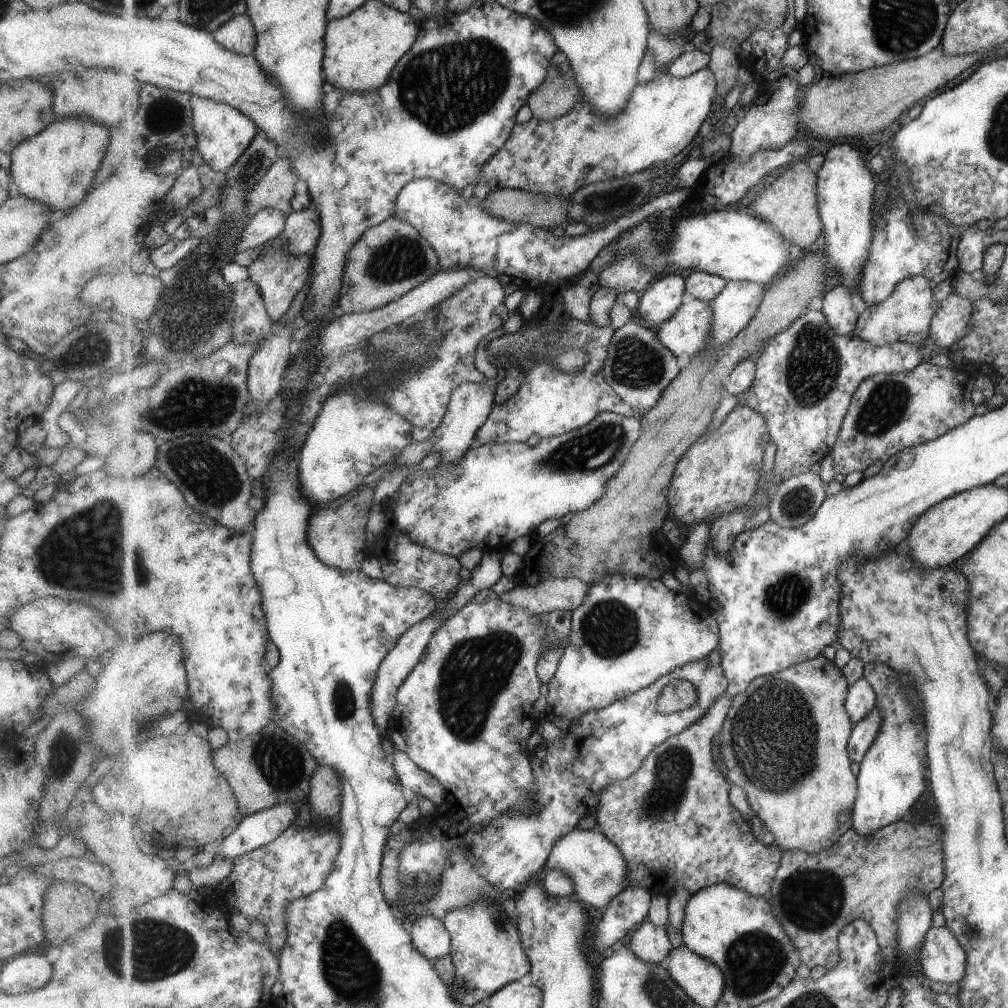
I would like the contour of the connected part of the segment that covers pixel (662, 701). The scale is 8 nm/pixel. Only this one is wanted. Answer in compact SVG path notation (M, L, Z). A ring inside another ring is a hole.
M676 678L662 691L659 698L659 710L665 714L676 713L692 707L697 699L696 686L687 679Z

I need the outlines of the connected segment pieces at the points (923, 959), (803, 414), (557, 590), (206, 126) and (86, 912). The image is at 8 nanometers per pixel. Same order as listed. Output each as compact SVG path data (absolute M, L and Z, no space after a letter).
M947 926L933 927L921 947L920 964L927 979L943 984L961 982L967 972L967 951Z
M819 301L800 316L787 330L768 340L765 350L756 359L754 385L738 398L738 403L757 409L768 420L772 442L777 446L774 476L780 481L808 473L813 464L829 456L837 444L844 418L857 389L866 378L881 373L906 373L917 368L924 361L924 350L913 343L893 343L878 347L863 340L855 333L838 335L829 324Z
M577 577L540 580L536 585L513 587L500 597L509 604L536 615L554 610L573 612L590 594L590 585Z
M192 95L192 107L193 128L197 139L195 147L214 171L227 172L228 168L232 167L243 156L243 153L257 136L260 128L252 117L227 103Z
M53 881L43 893L42 933L44 947L60 947L74 932L88 927L92 920L99 916L98 897L86 885Z

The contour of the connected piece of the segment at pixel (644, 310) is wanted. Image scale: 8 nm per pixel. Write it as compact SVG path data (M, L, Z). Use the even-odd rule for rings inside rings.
M671 274L653 280L651 286L639 296L639 314L651 326L659 328L671 320L688 298L684 274Z

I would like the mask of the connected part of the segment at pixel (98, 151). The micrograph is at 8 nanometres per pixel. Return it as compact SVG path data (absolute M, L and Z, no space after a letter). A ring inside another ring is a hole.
M59 119L22 140L9 153L9 175L19 195L43 203L54 215L68 212L91 190L93 173L108 145L106 126L85 119Z

